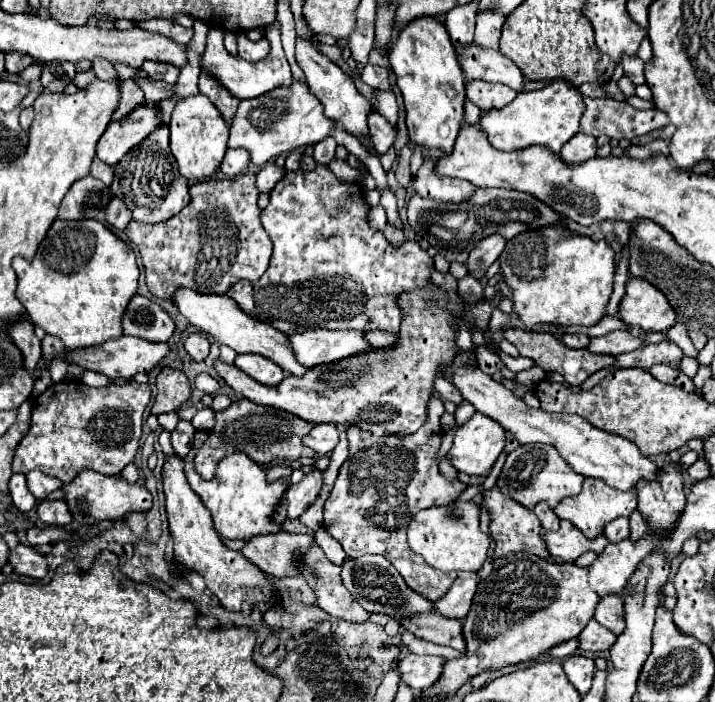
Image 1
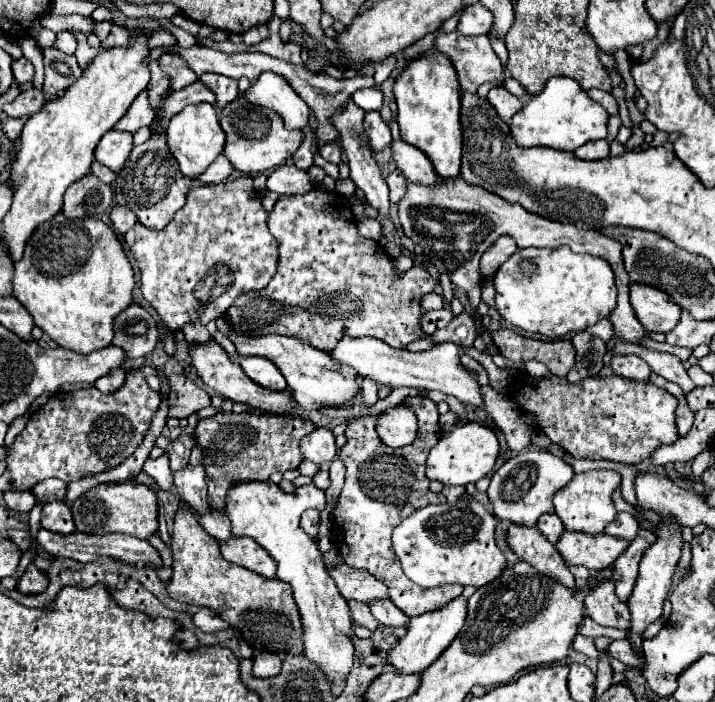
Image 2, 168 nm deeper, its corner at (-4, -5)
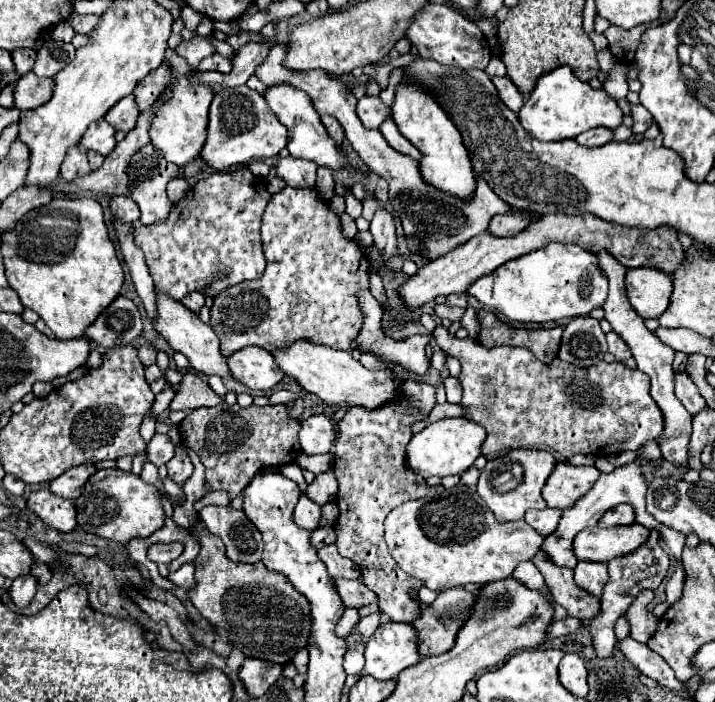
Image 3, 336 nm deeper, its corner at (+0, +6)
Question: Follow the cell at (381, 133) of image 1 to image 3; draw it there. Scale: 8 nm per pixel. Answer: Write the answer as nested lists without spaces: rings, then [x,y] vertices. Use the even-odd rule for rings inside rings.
[[[368,95],[358,101],[356,111],[362,125],[368,129],[378,129],[382,121],[390,115],[390,109],[380,101],[380,97],[368,97]]]

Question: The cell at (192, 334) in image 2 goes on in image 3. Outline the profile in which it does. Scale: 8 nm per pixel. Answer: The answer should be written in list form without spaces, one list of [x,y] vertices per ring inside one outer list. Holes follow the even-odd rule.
[[[190,293],[188,297],[184,297],[182,305],[188,307],[192,313],[198,313],[204,307],[204,297],[200,293]]]

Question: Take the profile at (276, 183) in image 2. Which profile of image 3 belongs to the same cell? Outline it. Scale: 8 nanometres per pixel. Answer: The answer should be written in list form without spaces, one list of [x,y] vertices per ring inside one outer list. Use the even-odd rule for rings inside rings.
[[[284,157],[276,163],[276,173],[286,181],[288,187],[314,187],[316,183],[316,163],[296,157]]]

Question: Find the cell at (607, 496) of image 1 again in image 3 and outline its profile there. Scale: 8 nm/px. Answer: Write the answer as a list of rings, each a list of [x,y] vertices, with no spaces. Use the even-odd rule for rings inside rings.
[[[558,461],[556,469],[548,477],[542,497],[548,503],[548,507],[556,509],[572,509],[572,505],[592,489],[596,479],[600,477],[600,471],[592,467],[572,467],[562,461]]]

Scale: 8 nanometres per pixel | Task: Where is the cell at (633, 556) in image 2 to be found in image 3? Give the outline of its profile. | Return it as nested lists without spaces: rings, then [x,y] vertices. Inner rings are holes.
[[[650,529],[650,537],[644,545],[640,545],[640,549],[636,549],[636,553],[628,555],[628,557],[616,557],[608,563],[608,573],[610,573],[610,579],[608,583],[604,585],[604,593],[602,593],[602,599],[600,599],[600,613],[592,619],[586,621],[588,625],[588,633],[594,641],[594,651],[596,651],[596,657],[598,659],[608,659],[612,657],[612,651],[614,651],[614,645],[616,645],[616,635],[614,635],[614,623],[620,615],[624,615],[624,611],[628,609],[628,605],[634,601],[634,597],[644,591],[644,589],[656,589],[666,573],[668,573],[668,565],[670,565],[670,559],[666,555],[666,551],[660,547],[660,533],[656,529]]]

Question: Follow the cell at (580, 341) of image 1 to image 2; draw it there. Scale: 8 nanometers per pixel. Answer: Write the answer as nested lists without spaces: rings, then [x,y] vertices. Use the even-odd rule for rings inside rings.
[[[576,332],[574,338],[574,348],[576,348],[576,364],[572,372],[568,372],[570,382],[580,382],[588,376],[598,376],[598,372],[604,366],[604,354],[606,354],[606,344],[604,340],[584,332]]]

